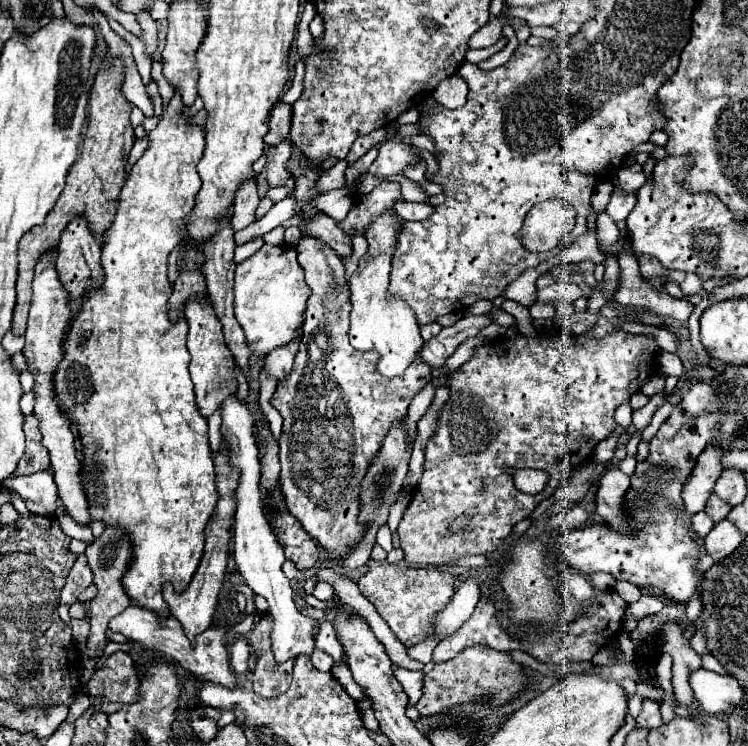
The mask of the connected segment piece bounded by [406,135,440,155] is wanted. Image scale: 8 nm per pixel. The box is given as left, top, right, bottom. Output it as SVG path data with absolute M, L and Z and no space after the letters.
M416 135L416 137L410 137L410 139L406 139L408 143L414 143L416 147L420 147L420 149L426 149L426 151L430 151L432 155L436 153L440 153L438 149L436 149L436 145L434 145L434 139L430 139L430 137L426 137L426 135Z

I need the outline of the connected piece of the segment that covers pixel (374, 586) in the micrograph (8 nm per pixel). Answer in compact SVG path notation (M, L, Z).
M380 565L366 571L358 579L358 587L362 595L372 601L372 605L390 625L394 635L404 643L404 647L412 647L428 637L432 615L440 611L454 595L454 577L448 571L436 567L402 569L398 565Z

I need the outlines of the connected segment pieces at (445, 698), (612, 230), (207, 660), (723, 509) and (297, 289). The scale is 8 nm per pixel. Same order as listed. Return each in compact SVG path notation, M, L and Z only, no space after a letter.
M482 645L468 647L454 659L434 665L434 669L424 677L424 689L418 701L418 711L420 715L432 715L450 709L458 703L466 703L470 699L482 699L482 697L488 697L492 705L500 705L506 703L518 691L522 691L524 683L526 679L520 673L520 665L512 663L508 653L500 653L490 647L486 649Z
M602 211L598 213L596 225L598 225L598 229L596 229L596 239L598 239L598 243L604 245L604 247L612 247L612 245L618 241L618 235L620 235L616 223L610 219L610 215L608 215L606 211Z
M132 605L132 611L122 611L118 617L110 619L108 627L116 633L122 633L126 639L130 639L132 643L136 643L142 649L156 651L156 653L170 657L182 669L186 669L190 675L198 675L198 679L222 683L224 687L236 687L236 675L232 673L230 663L228 663L228 651L224 647L224 629L222 627L208 627L202 635L196 637L196 647L192 647L188 637L184 635L182 623L176 617L168 615L164 621L158 621L158 617L152 611L142 609L138 605Z
M712 493L712 495L708 497L708 501L706 501L706 513L708 513L714 521L726 519L728 511L730 511L730 503L726 503L724 499L720 499L716 493Z
M264 245L252 257L236 265L234 277L234 311L244 329L248 347L260 357L274 347L288 343L294 331L302 327L302 315L310 289L304 281L304 271L296 261L296 249L290 245Z

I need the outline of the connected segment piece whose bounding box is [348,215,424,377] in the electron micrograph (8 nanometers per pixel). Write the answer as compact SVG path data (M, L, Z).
M382 215L376 219L374 227L370 229L368 239L368 253L360 259L358 269L350 277L350 345L358 351L376 351L380 355L376 363L376 371L384 377L402 375L408 365L418 357L422 351L424 339L416 325L414 313L402 299L390 299L386 295L388 289L388 275L390 275L390 259L396 247L396 231L394 231L394 217Z

